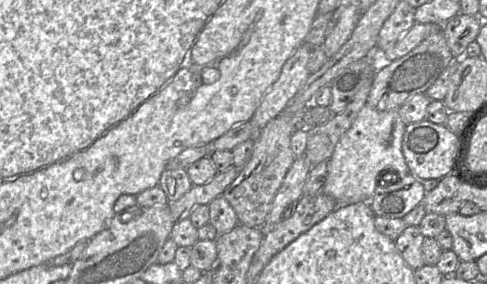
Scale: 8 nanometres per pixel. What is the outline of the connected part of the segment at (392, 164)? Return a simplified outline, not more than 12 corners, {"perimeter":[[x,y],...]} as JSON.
{"perimeter":[[363,106],[327,160],[322,192],[369,202],[410,173],[398,110]]}

